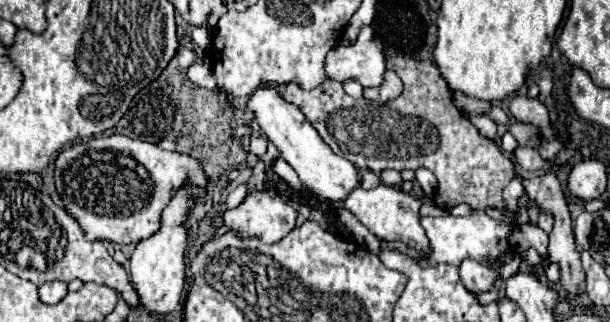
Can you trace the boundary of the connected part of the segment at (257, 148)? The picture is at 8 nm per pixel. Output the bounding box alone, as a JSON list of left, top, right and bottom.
[250,135,268,156]

